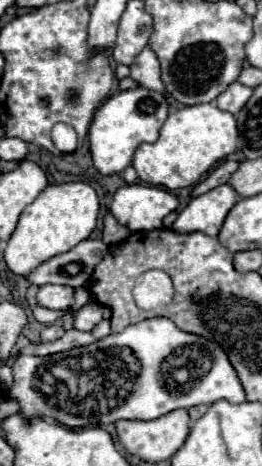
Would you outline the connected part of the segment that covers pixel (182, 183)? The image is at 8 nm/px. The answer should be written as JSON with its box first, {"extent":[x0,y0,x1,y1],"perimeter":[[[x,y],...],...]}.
{"extent":[133,103,237,189],"perimeter":[[[215,103],[183,107],[167,117],[161,127],[159,141],[141,143],[133,155],[133,167],[143,183],[167,189],[181,189],[199,183],[199,179],[223,157],[237,149],[237,123],[227,111],[219,111]]]}

